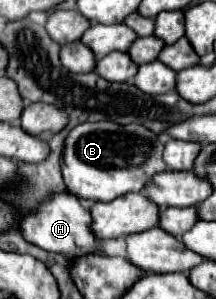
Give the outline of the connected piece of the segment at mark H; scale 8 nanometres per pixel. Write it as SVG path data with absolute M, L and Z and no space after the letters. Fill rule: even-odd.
M72 193L54 195L52 199L48 199L48 203L40 205L36 213L30 213L28 217L22 217L18 223L20 223L22 235L28 241L32 241L34 245L38 245L46 251L62 253L70 259L76 259L76 257L88 255L88 253L102 253L102 245L90 229L92 227L92 215L90 215L90 211L86 211L80 205L78 197L74 197Z

